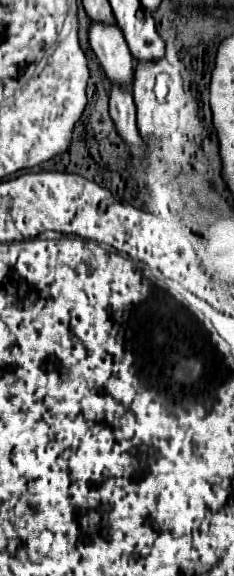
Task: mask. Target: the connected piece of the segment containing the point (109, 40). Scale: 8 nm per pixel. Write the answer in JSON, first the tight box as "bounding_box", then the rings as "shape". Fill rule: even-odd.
{"bounding_box":[88,22,134,86],"shape":[[[92,22],[88,34],[90,46],[98,56],[106,78],[114,86],[130,86],[130,82],[134,80],[134,58],[126,46],[122,30],[118,26]]]}

